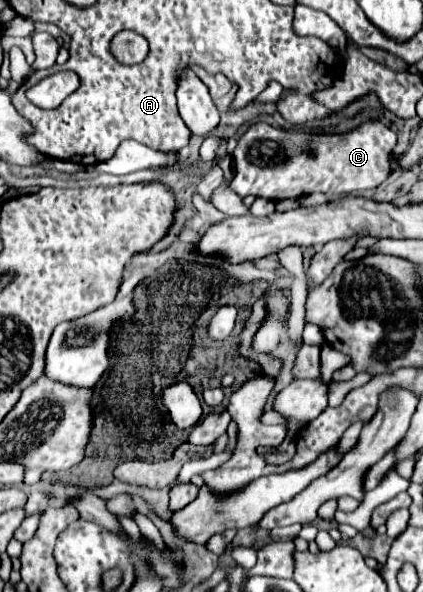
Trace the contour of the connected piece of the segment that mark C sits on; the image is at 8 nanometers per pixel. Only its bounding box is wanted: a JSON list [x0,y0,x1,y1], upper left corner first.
[231,119,397,201]

